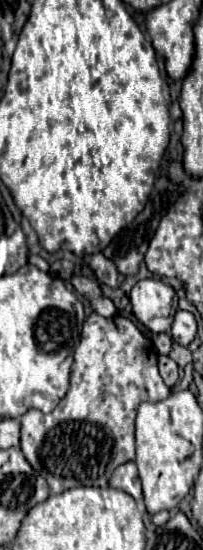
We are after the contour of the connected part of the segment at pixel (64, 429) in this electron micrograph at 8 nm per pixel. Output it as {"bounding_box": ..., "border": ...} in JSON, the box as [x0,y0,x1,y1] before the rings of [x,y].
{"bounding_box":[21,314,171,494],"border":[[[91,314],[81,332],[81,344],[75,350],[71,366],[71,388],[57,408],[49,414],[39,410],[27,410],[21,416],[21,450],[25,460],[39,472],[49,488],[59,494],[75,486],[95,486],[107,488],[111,472],[127,462],[135,460],[135,414],[141,402],[159,402],[171,394],[171,388],[163,382],[157,372],[157,350],[151,340],[147,340],[137,326],[123,318],[103,318]]]}

